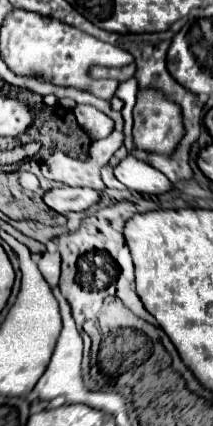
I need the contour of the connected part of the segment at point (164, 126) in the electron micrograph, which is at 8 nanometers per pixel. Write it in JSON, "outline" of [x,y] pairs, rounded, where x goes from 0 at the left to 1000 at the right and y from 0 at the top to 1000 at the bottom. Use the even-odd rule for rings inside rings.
{"outline":[[[662,207],[662,211],[648,211],[624,256],[624,296],[624,347],[634,352],[775,362],[775,366],[803,366],[831,352],[831,343],[850,338],[850,329],[878,310],[869,291],[859,291],[850,249],[831,239],[793,235],[737,207]]]}

